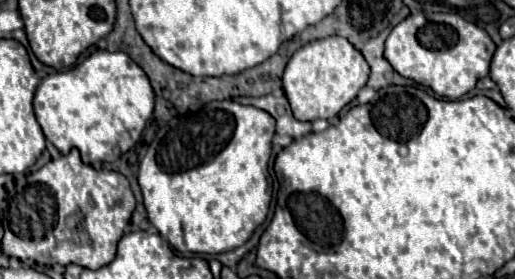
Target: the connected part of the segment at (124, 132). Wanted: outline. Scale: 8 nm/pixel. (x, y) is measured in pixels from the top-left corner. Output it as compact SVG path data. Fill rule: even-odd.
M97 50L81 64L67 72L55 72L41 80L33 100L37 122L45 138L61 152L67 154L71 148L81 152L85 164L95 162L115 162L119 156L129 152L139 140L147 120L153 114L153 88L147 74L125 54L125 52L107 52Z

